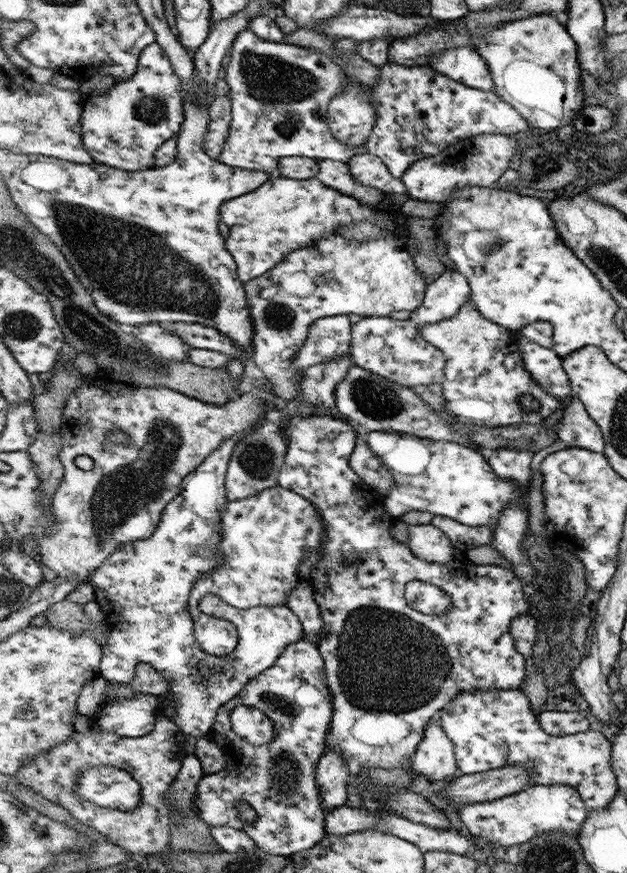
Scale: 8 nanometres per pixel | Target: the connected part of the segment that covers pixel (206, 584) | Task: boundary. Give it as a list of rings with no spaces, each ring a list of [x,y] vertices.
[[[280,485],[262,490],[244,500],[227,501],[223,515],[223,538],[220,552],[227,564],[219,566],[220,572],[214,576],[201,578],[192,593],[190,609],[192,621],[196,625],[196,636],[201,648],[221,657],[235,650],[238,631],[233,623],[200,611],[200,600],[206,594],[220,596],[226,604],[239,609],[252,607],[275,607],[286,605],[287,594],[295,589],[302,577],[298,565],[308,548],[315,549],[321,557],[321,536],[325,528],[319,512],[311,502],[299,493]]]

